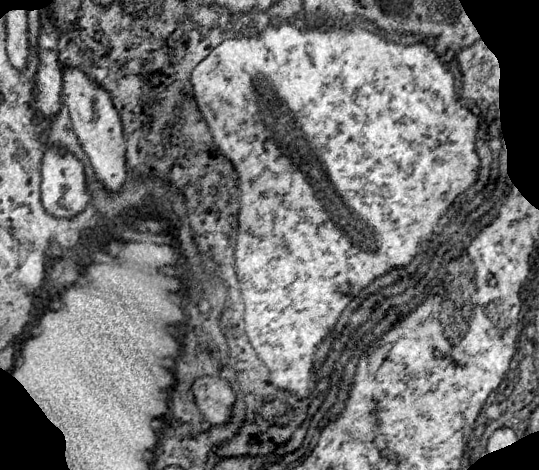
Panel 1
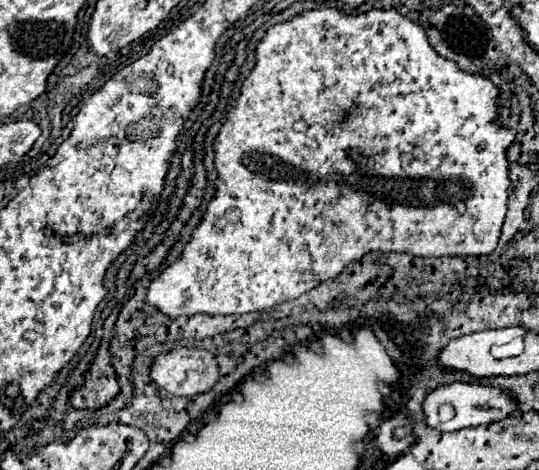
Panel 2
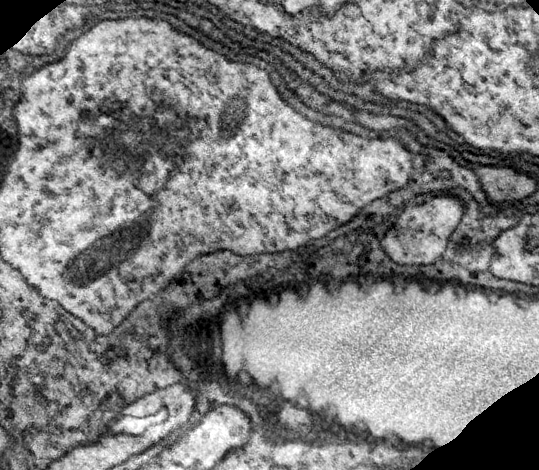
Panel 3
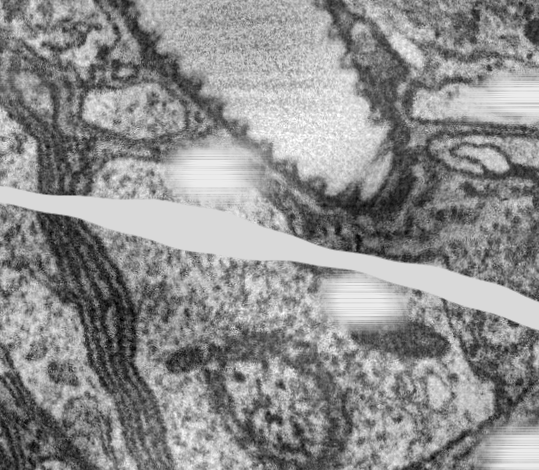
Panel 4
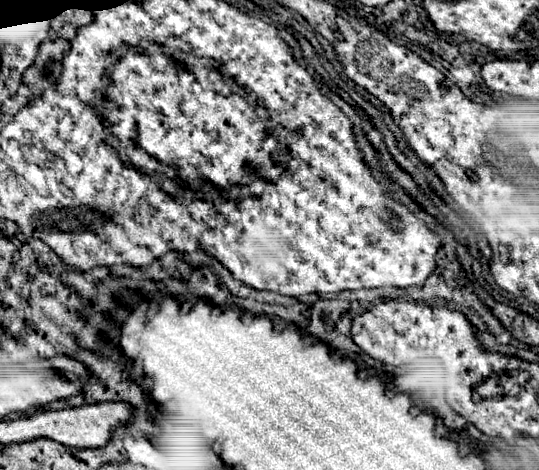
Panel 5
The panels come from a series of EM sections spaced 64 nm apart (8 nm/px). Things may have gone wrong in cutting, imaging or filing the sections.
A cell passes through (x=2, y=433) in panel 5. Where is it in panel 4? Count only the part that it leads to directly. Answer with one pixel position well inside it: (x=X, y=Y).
(x=459, y=101)

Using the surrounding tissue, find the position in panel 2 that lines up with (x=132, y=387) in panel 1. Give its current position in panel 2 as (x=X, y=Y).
(x=237, y=441)

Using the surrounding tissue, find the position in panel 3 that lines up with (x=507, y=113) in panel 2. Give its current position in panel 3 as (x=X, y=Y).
(x=6, y=234)

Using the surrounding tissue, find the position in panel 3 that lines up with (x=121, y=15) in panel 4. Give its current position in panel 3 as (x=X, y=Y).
(x=503, y=290)

